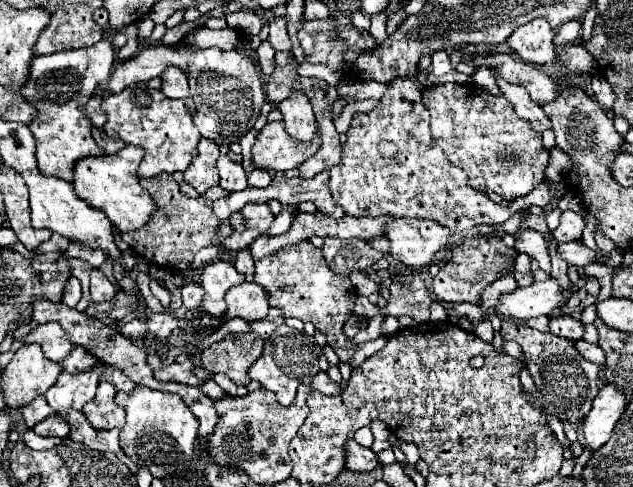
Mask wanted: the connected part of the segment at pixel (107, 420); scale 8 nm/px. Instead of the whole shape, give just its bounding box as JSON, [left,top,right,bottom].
[82,380,126,430]

